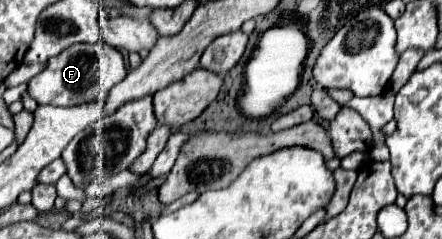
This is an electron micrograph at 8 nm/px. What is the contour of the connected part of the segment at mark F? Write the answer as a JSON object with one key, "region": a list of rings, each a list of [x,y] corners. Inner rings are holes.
{"region":[[[74,43],[60,55],[54,55],[50,57],[50,61],[46,61],[44,71],[30,79],[28,91],[38,103],[70,107],[88,103],[96,97],[104,97],[124,77],[124,57],[116,47],[110,47],[108,43]]]}

